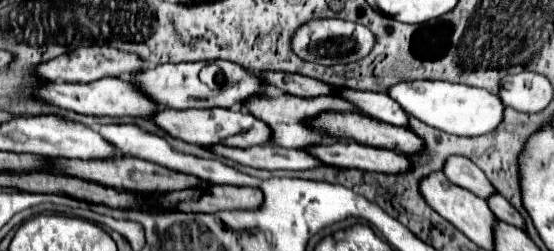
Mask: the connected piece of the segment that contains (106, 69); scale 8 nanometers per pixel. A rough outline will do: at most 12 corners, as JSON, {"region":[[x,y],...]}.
{"region":[[100,45],[80,47],[32,73],[48,81],[90,83],[130,77],[142,61]]}

